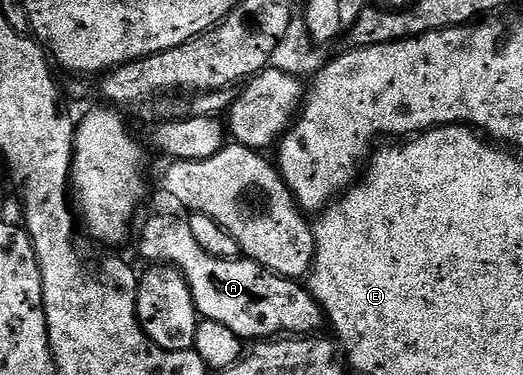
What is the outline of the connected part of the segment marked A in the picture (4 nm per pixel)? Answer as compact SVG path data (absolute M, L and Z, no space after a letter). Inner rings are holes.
M156 215L153 219L148 219L144 223L144 228L140 231L140 255L144 259L149 259L147 262L152 265L167 265L174 267L176 270L184 274L184 280L190 285L190 293L194 297L194 305L196 313L201 319L209 319L210 321L218 321L222 325L226 325L233 333L238 333L238 337L245 341L263 341L273 337L280 337L287 333L289 336L310 335L319 332L325 326L326 320L324 311L318 305L318 301L312 294L309 293L307 286L301 285L297 280L287 279L281 275L276 275L272 271L267 271L262 265L258 265L254 261L246 258L239 259L219 259L210 253L206 253L206 249L202 249L202 245L198 245L198 241L194 241L194 233L190 233L190 225L187 218L179 219L176 215Z

